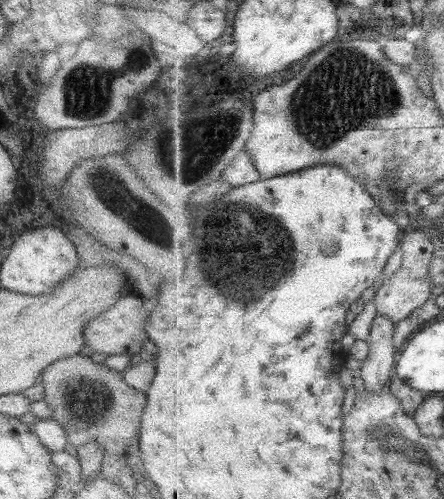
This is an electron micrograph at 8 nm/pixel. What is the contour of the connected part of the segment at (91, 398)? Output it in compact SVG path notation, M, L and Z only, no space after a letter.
M81 353L62 358L46 366L42 370L41 380L45 392L44 401L53 409L52 420L57 421L67 433L68 444L79 448L85 444L99 443L105 449L105 453L109 452L125 460L133 472L145 474L139 447L141 418L147 404L145 392L129 386L117 369L110 369L104 362L93 362L91 357L83 356Z

